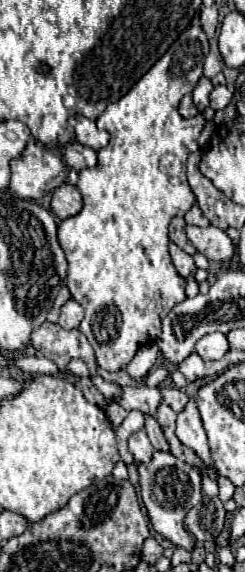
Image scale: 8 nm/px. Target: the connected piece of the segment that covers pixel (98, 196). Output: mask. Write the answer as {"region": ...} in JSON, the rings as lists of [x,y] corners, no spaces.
{"region":[[[196,16],[194,22],[192,22],[192,26],[186,32],[182,32],[182,36],[170,46],[170,50],[140,78],[140,82],[126,96],[122,96],[118,102],[108,104],[108,108],[104,110],[104,114],[99,116],[97,123],[101,123],[101,127],[110,132],[110,142],[108,142],[108,146],[104,146],[98,152],[98,164],[94,168],[82,170],[80,172],[80,180],[76,184],[78,190],[80,190],[80,194],[82,194],[82,198],[84,198],[84,208],[76,216],[62,220],[62,224],[58,226],[58,242],[60,242],[60,246],[62,246],[64,254],[66,254],[66,260],[68,260],[66,286],[68,286],[70,294],[72,294],[72,298],[84,308],[84,320],[80,322],[78,330],[82,334],[86,334],[86,338],[90,340],[90,344],[92,344],[92,348],[96,352],[98,366],[104,368],[104,370],[108,370],[108,372],[118,372],[118,370],[126,368],[130,364],[130,360],[134,358],[134,354],[138,352],[140,346],[144,346],[148,342],[154,342],[161,332],[160,314],[166,312],[166,308],[164,307],[170,306],[171,308],[171,306],[175,306],[180,300],[186,298],[186,294],[184,294],[186,280],[176,272],[176,268],[172,266],[170,254],[168,254],[168,224],[170,224],[170,220],[174,216],[184,216],[196,204],[196,198],[194,198],[194,194],[192,194],[192,190],[190,190],[190,186],[186,182],[186,160],[188,160],[188,156],[192,152],[198,152],[200,150],[198,136],[200,136],[206,120],[204,120],[202,114],[198,114],[194,118],[182,118],[178,114],[178,104],[180,104],[182,96],[184,94],[190,94],[194,90],[196,82],[200,80],[200,76],[202,76],[202,62],[204,62],[204,56],[206,54],[208,54],[208,38],[202,32],[202,28],[198,24],[198,16]]]}

